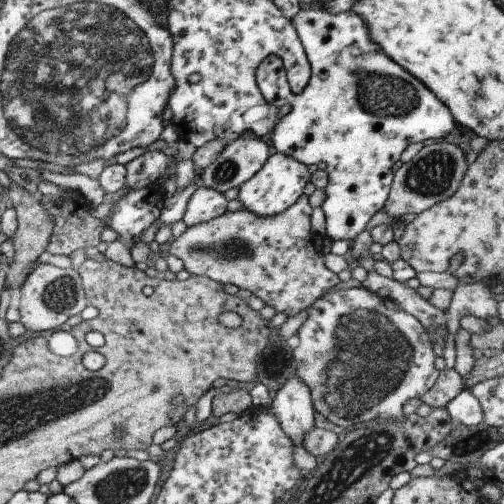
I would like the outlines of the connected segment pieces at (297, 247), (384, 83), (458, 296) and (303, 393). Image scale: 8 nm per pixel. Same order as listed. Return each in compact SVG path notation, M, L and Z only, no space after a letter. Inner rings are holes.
M303 194L289 211L276 216L260 216L242 208L216 220L190 226L164 248L176 255L194 276L207 276L223 284L235 284L262 298L277 312L296 316L340 280L326 268L320 246L312 246L312 207L309 195Z
M300 9L292 19L305 43L312 65L312 78L304 90L297 93L291 86L284 58L270 56L262 64L258 71L258 82L265 97L280 108L286 104L292 106L271 139L280 153L297 157L304 164L328 164L325 169L328 172L328 184L324 188L326 200L321 208L326 217L326 236L332 241L346 240L352 243L366 228L370 218L383 208L395 174L392 166L401 160L404 150L428 139L440 141L454 129L456 122L448 107L421 80L390 60L390 56L386 56L382 48L370 40L368 24L357 12L350 10L329 14L325 9Z
M482 283L458 285L452 290L452 300L447 314L448 338L442 357L447 360L447 369L452 369L456 361L454 337L461 328L460 319L466 315L474 315L484 320L499 318L497 301L494 300L489 287Z
M290 378L278 392L271 411L282 421L282 428L293 437L297 446L302 446L304 434L314 428L313 401L308 386L298 378Z

